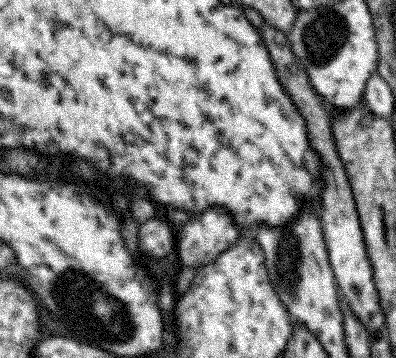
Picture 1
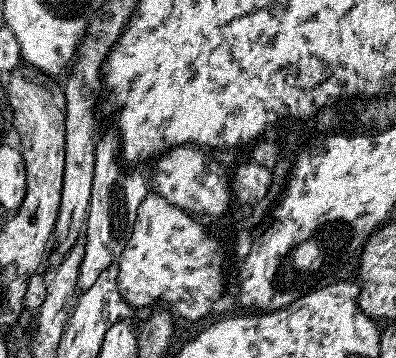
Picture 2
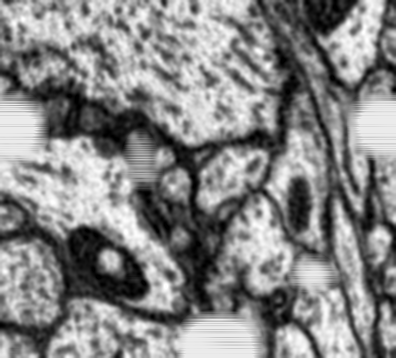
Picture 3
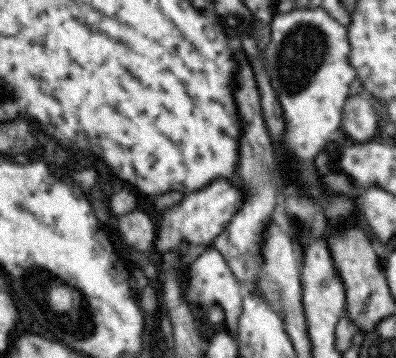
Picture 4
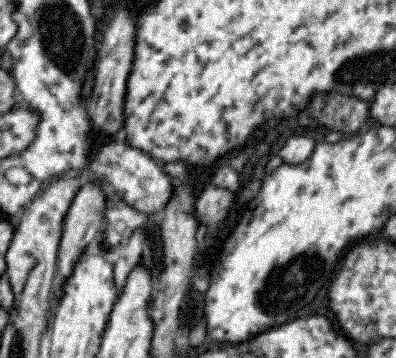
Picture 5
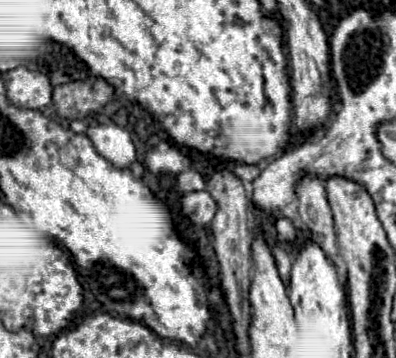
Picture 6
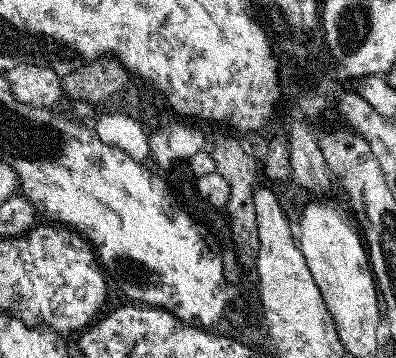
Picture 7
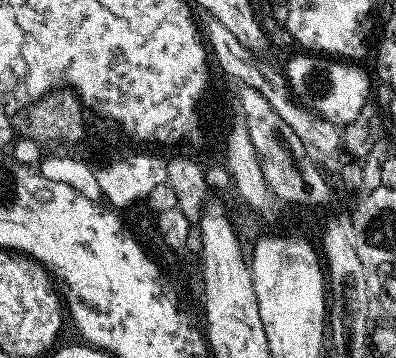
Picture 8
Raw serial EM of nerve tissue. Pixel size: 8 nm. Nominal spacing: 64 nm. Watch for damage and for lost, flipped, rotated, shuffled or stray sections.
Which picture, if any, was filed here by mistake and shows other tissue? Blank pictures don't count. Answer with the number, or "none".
none

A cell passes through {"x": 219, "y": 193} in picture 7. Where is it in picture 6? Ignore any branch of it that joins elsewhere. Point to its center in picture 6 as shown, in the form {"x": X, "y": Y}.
{"x": 200, "y": 207}

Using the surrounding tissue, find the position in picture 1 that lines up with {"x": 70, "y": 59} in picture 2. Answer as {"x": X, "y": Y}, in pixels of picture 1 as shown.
{"x": 324, "y": 111}

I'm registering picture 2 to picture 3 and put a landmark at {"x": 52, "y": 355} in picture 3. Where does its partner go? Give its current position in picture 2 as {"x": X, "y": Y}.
{"x": 365, "y": 343}

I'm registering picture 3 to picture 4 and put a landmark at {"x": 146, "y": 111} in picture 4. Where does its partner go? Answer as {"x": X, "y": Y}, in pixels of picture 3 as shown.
{"x": 175, "y": 62}

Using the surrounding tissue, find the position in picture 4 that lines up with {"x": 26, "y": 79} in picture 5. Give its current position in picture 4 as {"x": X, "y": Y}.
{"x": 331, "y": 109}

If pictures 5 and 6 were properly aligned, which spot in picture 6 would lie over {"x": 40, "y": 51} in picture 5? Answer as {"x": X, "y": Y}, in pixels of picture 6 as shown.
{"x": 386, "y": 67}

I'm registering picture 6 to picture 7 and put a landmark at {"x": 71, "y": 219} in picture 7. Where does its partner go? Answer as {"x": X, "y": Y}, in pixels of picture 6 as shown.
{"x": 58, "y": 232}

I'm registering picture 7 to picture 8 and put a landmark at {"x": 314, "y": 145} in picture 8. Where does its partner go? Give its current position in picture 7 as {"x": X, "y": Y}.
{"x": 355, "y": 95}

